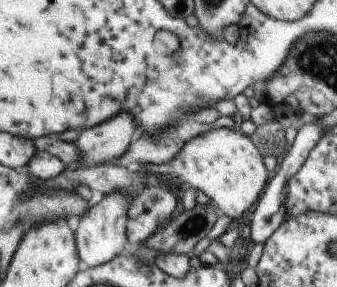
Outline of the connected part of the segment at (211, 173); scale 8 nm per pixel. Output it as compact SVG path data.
M221 125L220 128L203 132L189 140L171 162L165 164L143 163L141 166L152 175L175 176L181 185L201 190L215 204L220 214L226 214L233 222L242 217L256 202L267 184L267 168L263 164L262 152L253 139L240 130Z

